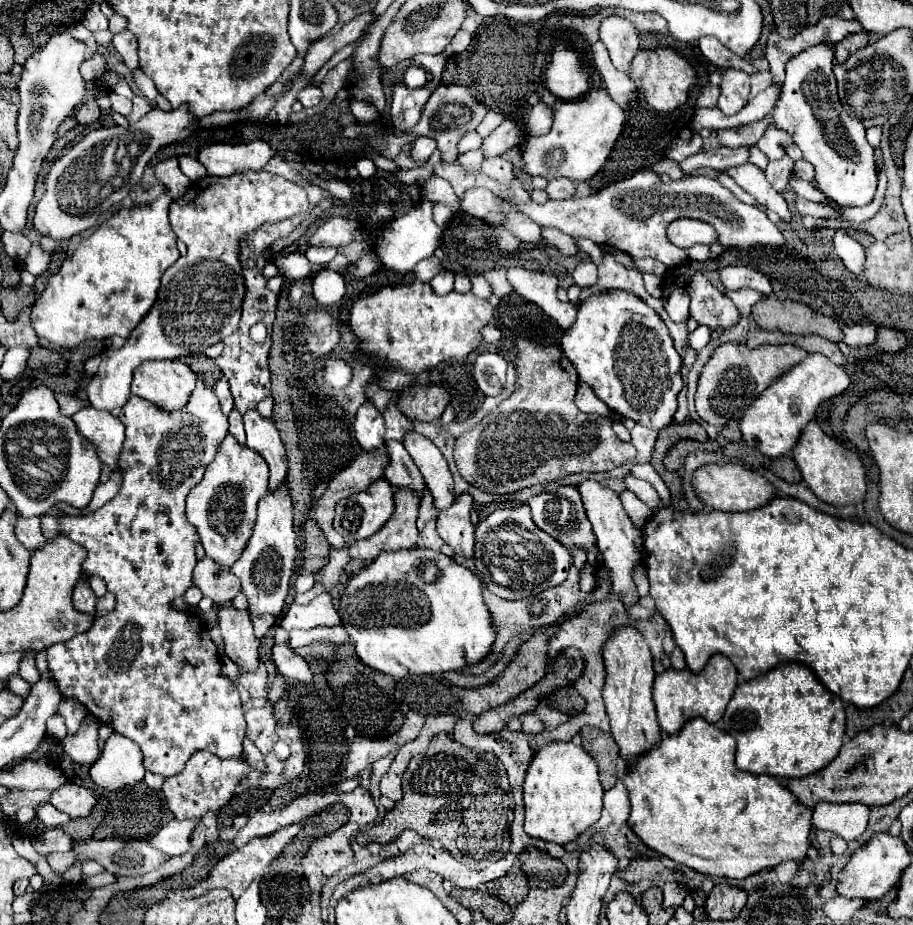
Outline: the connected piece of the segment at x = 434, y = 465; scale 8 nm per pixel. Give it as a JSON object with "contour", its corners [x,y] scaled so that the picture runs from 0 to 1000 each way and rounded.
{"contour":[[[451,467],[451,476],[442,476],[442,482],[467,519],[467,525],[475,541],[475,549],[486,551],[495,547],[499,541],[497,517],[482,486],[471,476],[464,476],[464,471],[456,467]]]}

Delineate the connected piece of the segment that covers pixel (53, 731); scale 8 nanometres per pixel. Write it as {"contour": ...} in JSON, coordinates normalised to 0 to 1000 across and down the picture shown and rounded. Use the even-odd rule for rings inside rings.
{"contour":[[[59,772],[59,774],[57,774],[57,776],[53,776],[53,781],[50,781],[50,789],[53,789],[53,794],[55,794],[55,796],[59,796],[59,798],[68,800],[68,798],[72,796],[70,776],[68,776],[66,772]]]}

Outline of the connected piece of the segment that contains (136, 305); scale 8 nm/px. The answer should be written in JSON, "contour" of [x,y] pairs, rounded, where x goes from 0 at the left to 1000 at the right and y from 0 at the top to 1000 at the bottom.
{"contour":[[[177,210],[166,223],[149,223],[142,227],[127,229],[118,240],[114,240],[101,255],[92,257],[81,275],[68,283],[64,296],[59,296],[48,318],[42,322],[42,326],[35,331],[35,355],[39,357],[42,365],[48,365],[57,372],[64,372],[66,376],[81,376],[83,372],[101,365],[118,365],[118,363],[134,363],[140,365],[142,359],[153,350],[153,346],[164,337],[173,311],[175,301],[182,290],[186,290],[195,279],[197,272],[193,268],[193,253],[186,246],[184,240],[184,223],[186,212]]]}

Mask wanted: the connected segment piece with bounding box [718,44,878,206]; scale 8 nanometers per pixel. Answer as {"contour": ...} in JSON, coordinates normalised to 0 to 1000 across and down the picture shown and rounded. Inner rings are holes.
{"contour":[[[896,48],[894,52],[885,52],[876,61],[870,61],[861,69],[861,86],[859,86],[859,93],[857,93],[854,108],[850,110],[850,117],[832,132],[789,141],[786,149],[789,149],[791,158],[797,158],[797,160],[802,160],[802,158],[821,158],[821,156],[828,156],[832,151],[837,138],[848,130],[848,132],[854,134],[854,138],[859,138],[867,147],[870,156],[876,158],[876,162],[881,164],[881,173],[885,173],[892,179],[892,186],[894,186],[892,197],[898,203],[898,208],[903,208],[918,223],[949,223],[957,216],[959,199],[962,199],[957,160],[949,151],[949,138],[944,132],[932,128],[918,112],[918,97],[916,97],[916,84],[913,84],[911,71],[913,71],[913,58],[911,58],[911,52],[905,50],[905,48]],[[896,93],[907,95],[907,110],[913,115],[913,119],[919,120],[920,130],[922,130],[922,134],[929,143],[929,149],[938,160],[938,171],[931,173],[931,175],[920,175],[920,164],[913,162],[907,156],[907,149],[905,149],[896,128],[892,125],[892,115],[887,112],[885,104],[894,104]]]}

